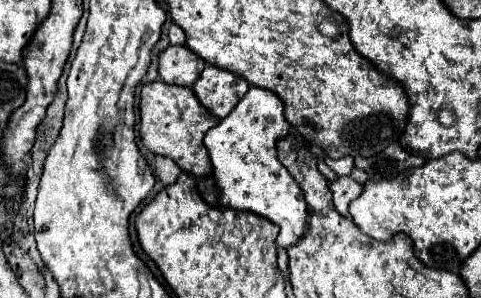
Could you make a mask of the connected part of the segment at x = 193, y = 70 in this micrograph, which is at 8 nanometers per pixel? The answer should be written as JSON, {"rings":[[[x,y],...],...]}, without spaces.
{"rings":[[[171,45],[159,55],[159,75],[169,85],[193,87],[205,61],[185,45]]]}

